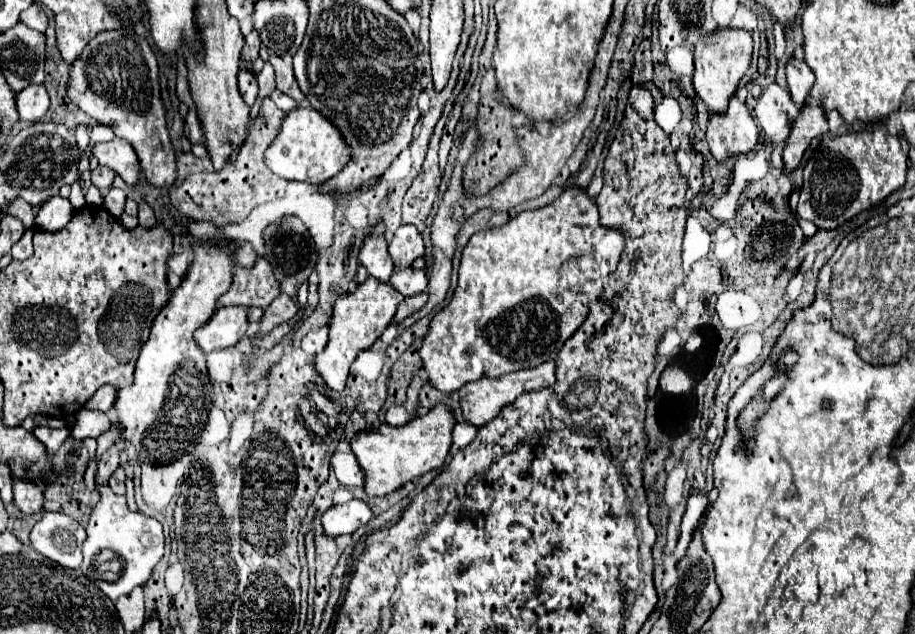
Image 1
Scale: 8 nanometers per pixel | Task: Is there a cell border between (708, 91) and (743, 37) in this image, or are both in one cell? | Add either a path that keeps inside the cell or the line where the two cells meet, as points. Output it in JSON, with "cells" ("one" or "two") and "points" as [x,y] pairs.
{"cells":"one","points":[[704,90]]}

